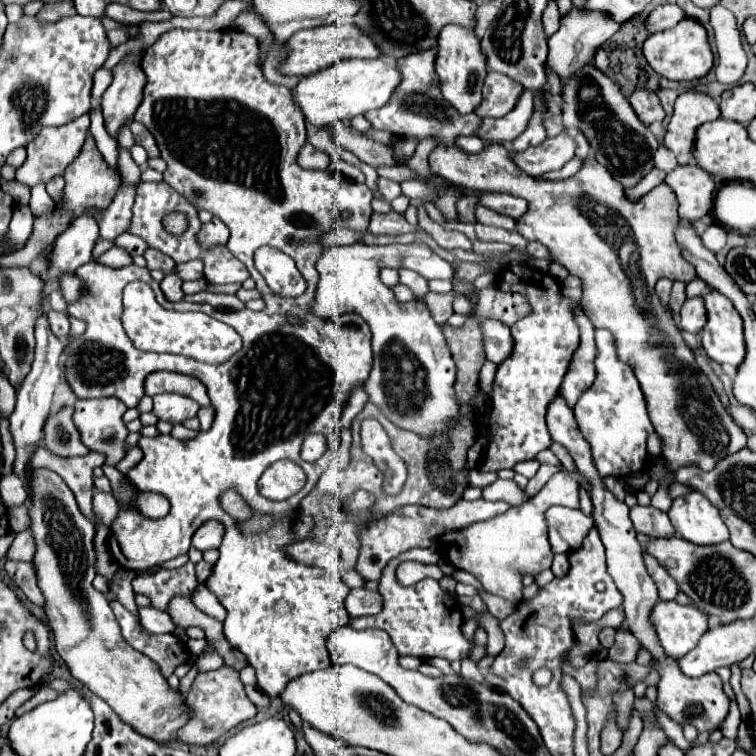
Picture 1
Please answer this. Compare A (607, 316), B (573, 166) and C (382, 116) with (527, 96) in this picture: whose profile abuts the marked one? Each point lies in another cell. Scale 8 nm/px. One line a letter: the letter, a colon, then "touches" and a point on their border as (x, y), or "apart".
A: touches (496, 144)
B: apart
C: touches (479, 127)

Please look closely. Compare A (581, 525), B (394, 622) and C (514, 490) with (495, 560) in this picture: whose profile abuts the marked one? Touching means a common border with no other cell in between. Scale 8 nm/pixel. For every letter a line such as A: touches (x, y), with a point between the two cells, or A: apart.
A: touches (547, 524)
B: touches (440, 550)
C: touches (521, 504)

